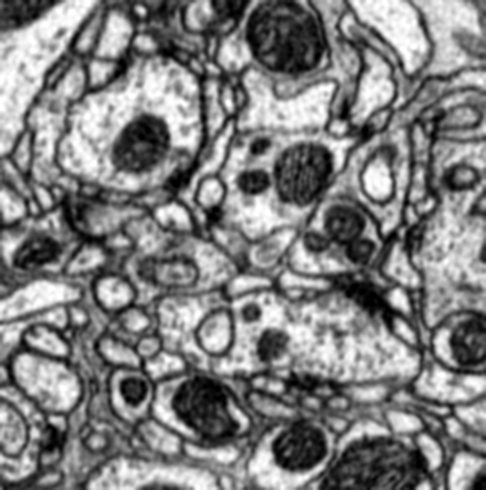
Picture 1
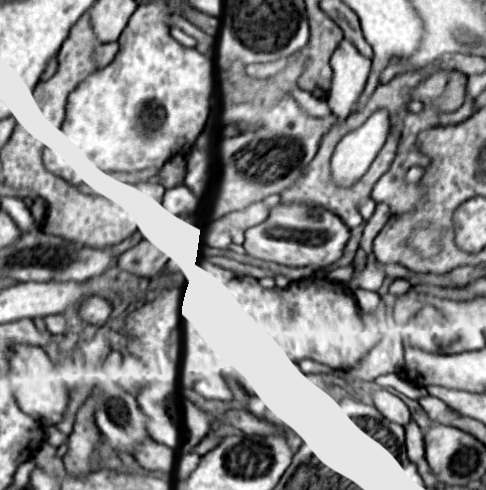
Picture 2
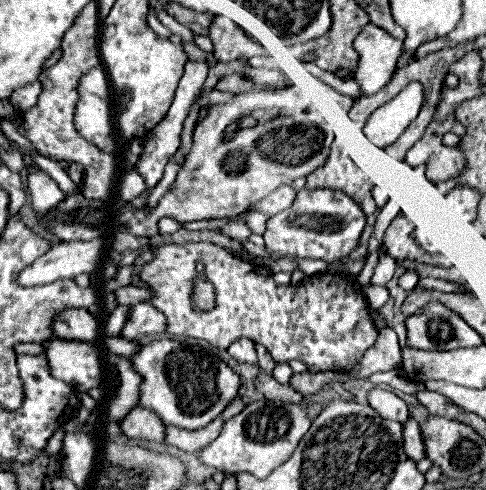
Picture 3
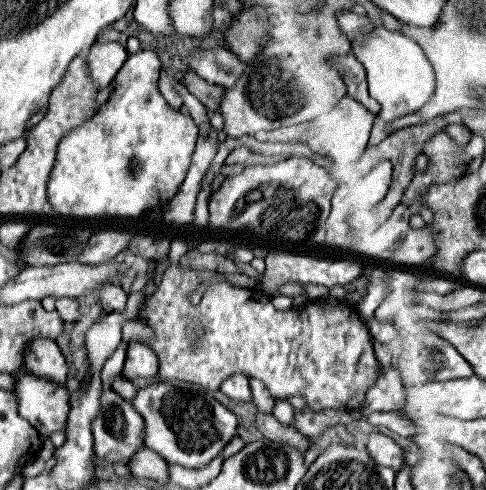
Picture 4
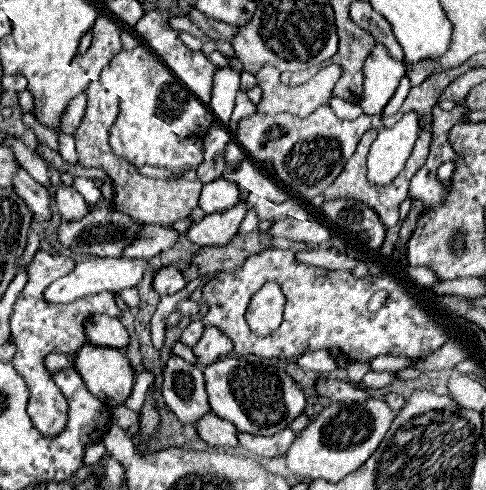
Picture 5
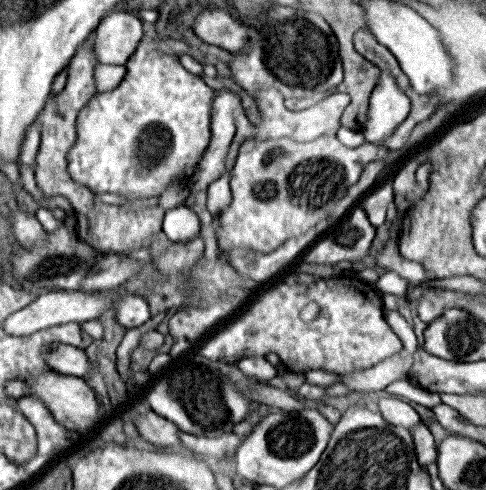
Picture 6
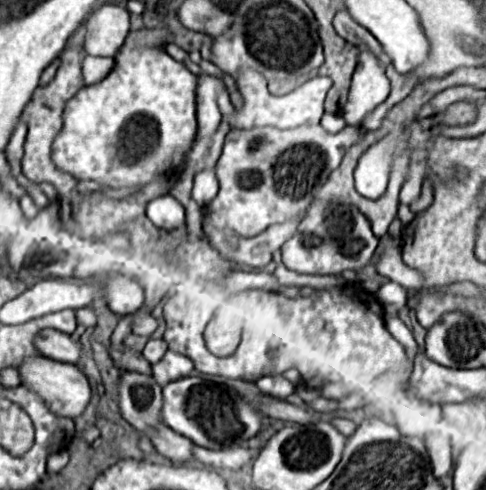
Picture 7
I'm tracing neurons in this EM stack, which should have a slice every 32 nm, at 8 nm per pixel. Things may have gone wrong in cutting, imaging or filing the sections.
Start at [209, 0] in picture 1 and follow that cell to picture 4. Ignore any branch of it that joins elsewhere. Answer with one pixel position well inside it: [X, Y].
[223, 68]

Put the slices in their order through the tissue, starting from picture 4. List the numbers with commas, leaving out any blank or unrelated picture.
4, 3, 2, 5, 6, 7, 1

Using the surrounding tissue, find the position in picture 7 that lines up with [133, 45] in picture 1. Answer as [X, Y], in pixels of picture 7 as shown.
[126, 42]

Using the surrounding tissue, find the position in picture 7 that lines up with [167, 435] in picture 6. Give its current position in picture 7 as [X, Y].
[184, 451]

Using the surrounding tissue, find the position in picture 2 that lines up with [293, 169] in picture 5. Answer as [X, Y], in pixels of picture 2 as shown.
[243, 167]

